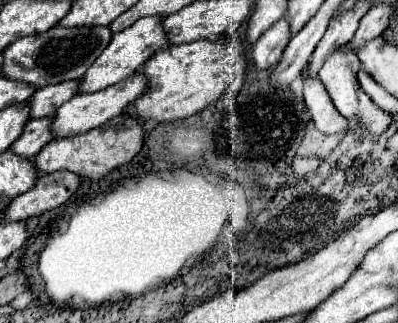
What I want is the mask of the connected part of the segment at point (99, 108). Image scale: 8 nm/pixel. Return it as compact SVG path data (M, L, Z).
M136 71L134 75L126 77L124 81L116 83L116 85L110 85L108 89L102 89L96 93L80 93L80 95L72 97L62 107L58 107L58 111L54 115L54 123L52 123L54 137L70 137L70 135L78 135L78 133L86 133L90 129L102 127L112 117L118 117L130 105L130 101L134 103L138 97L142 97L146 91L146 85L148 85L146 75Z

